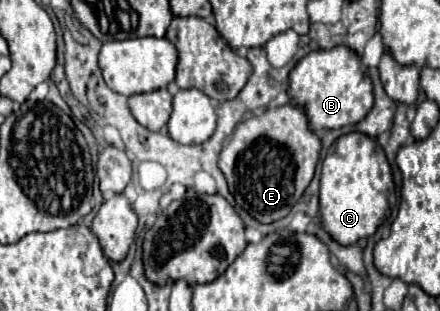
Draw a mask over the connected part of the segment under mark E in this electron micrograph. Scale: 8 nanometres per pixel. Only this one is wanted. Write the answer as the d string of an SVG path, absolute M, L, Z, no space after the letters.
M287 102L277 108L265 108L263 114L249 116L243 122L239 122L231 140L219 154L219 168L223 170L229 182L229 190L235 196L235 202L243 206L259 222L269 224L285 218L289 210L295 206L295 202L301 198L303 190L309 186L315 174L319 154L321 154L321 140L317 140L317 134L309 128L309 118L305 110L297 104Z

